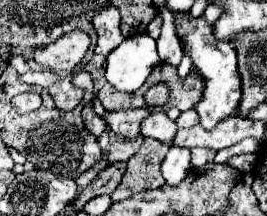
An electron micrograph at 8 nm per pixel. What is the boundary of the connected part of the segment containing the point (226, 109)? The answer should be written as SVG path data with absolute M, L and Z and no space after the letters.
M192 17L192 19L182 19L176 23L176 33L182 39L184 53L192 57L194 67L198 73L202 73L206 87L204 87L204 97L200 105L194 109L200 115L200 125L204 129L214 129L218 121L224 121L224 117L236 115L236 109L240 107L240 73L238 73L238 59L236 59L236 49L230 41L218 41L212 35L212 25L208 25L202 17Z

